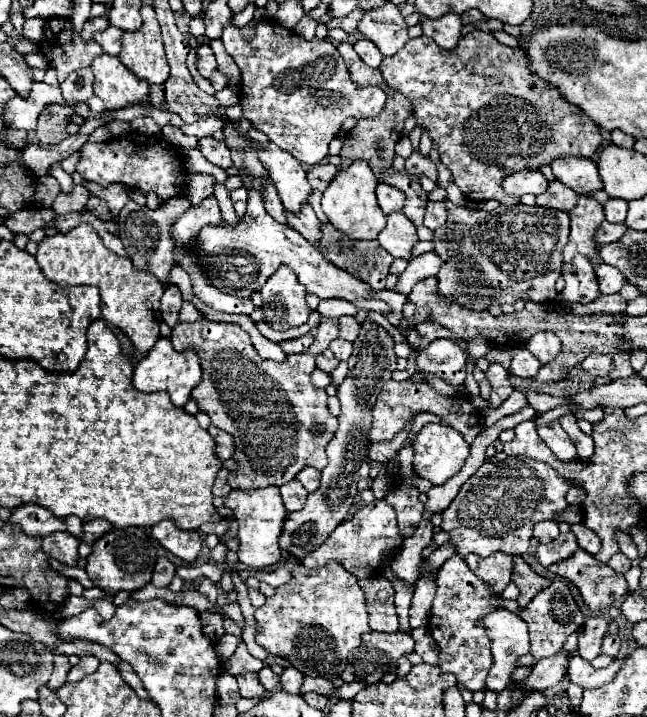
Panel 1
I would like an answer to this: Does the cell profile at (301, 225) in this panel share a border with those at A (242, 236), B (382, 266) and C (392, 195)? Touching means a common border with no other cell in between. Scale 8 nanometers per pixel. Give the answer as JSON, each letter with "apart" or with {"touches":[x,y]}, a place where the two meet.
{"A":{"touches":[302,235]},"B":{"touches":[320,235]},"C":"apart"}

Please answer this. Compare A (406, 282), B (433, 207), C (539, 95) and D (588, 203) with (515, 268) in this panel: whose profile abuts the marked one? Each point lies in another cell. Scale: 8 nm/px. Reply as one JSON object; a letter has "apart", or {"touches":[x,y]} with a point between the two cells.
{"A":{"touches":[440,261]},"B":{"touches":[446,218]},"C":{"touches":[509,205]},"D":{"touches":[568,236]}}

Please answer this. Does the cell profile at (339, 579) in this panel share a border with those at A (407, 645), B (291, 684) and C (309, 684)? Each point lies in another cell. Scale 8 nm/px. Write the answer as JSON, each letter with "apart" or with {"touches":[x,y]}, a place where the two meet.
{"A":{"touches":[352,650]},"B":{"touches":[298,670]},"C":{"touches":[318,676]}}

